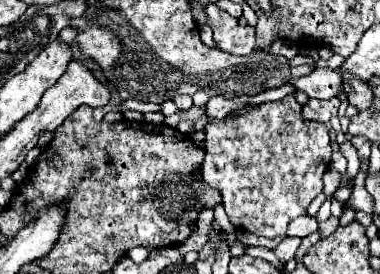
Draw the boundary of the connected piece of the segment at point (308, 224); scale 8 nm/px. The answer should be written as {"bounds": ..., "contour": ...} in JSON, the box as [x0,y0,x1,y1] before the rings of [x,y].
{"bounds":[288,216,318,238],"contour":[[[300,216],[296,218],[294,222],[290,222],[288,226],[288,236],[298,236],[298,238],[304,238],[312,232],[318,230],[318,220],[314,216]]]}

